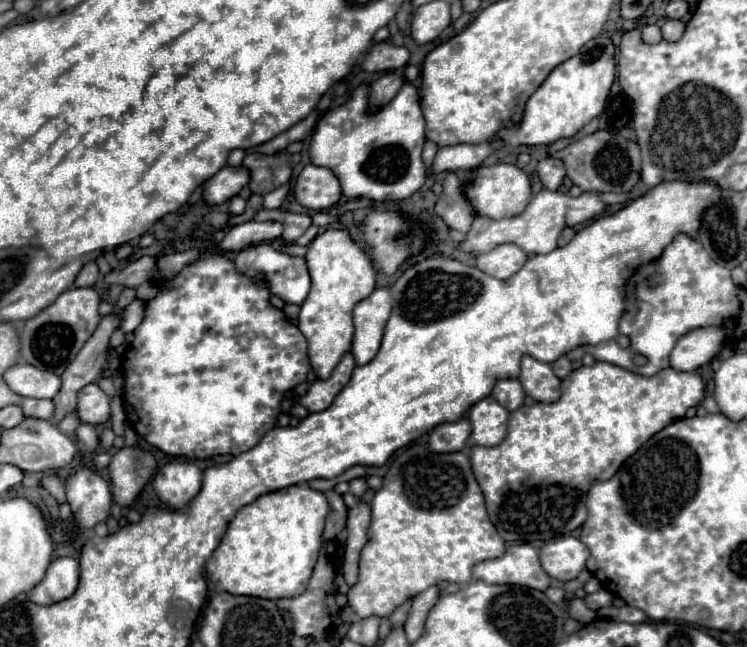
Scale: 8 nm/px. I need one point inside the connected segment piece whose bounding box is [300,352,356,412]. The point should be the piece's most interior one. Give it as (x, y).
(321, 394)

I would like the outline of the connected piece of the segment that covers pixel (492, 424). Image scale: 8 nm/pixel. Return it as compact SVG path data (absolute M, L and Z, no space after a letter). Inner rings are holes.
M492 396L480 400L470 408L470 424L472 434L468 440L468 448L472 446L498 446L506 434L508 410L502 408Z

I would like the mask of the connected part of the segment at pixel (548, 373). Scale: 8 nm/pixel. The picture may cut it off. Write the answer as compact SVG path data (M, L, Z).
M532 356L522 358L520 384L524 392L538 402L554 402L560 398L560 378L552 372L550 364L544 364Z

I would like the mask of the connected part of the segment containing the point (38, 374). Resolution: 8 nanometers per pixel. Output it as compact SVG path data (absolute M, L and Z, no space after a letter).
M24 362L6 370L6 384L26 398L54 398L60 390L60 378L54 372Z

